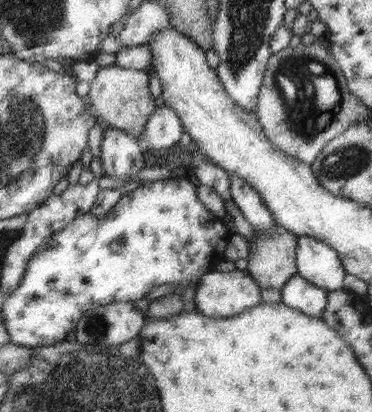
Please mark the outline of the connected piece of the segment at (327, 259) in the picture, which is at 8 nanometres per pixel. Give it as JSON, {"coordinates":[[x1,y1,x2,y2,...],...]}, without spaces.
{"coordinates":[[298,236,296,251,297,273,326,292,343,289,345,271,339,253,329,244,313,237]]}

